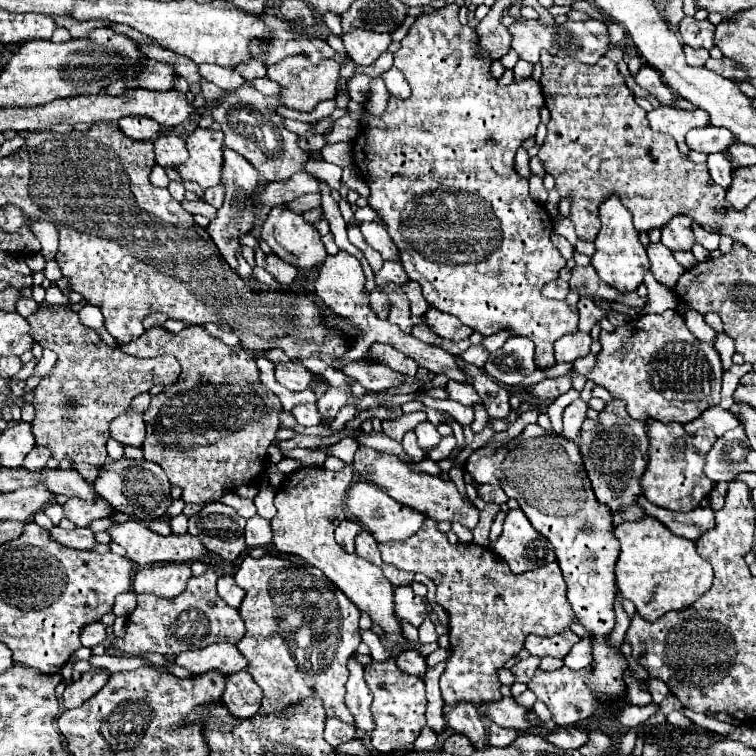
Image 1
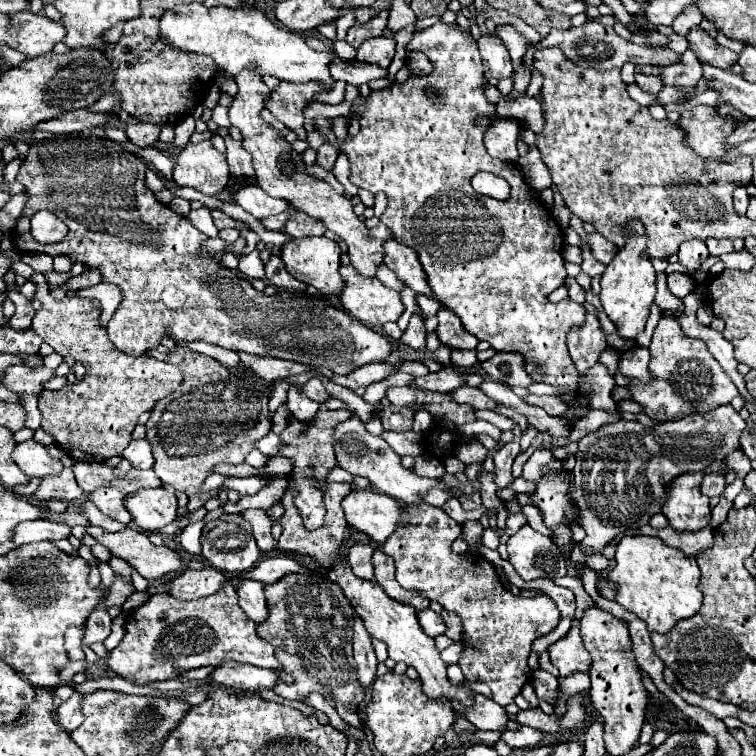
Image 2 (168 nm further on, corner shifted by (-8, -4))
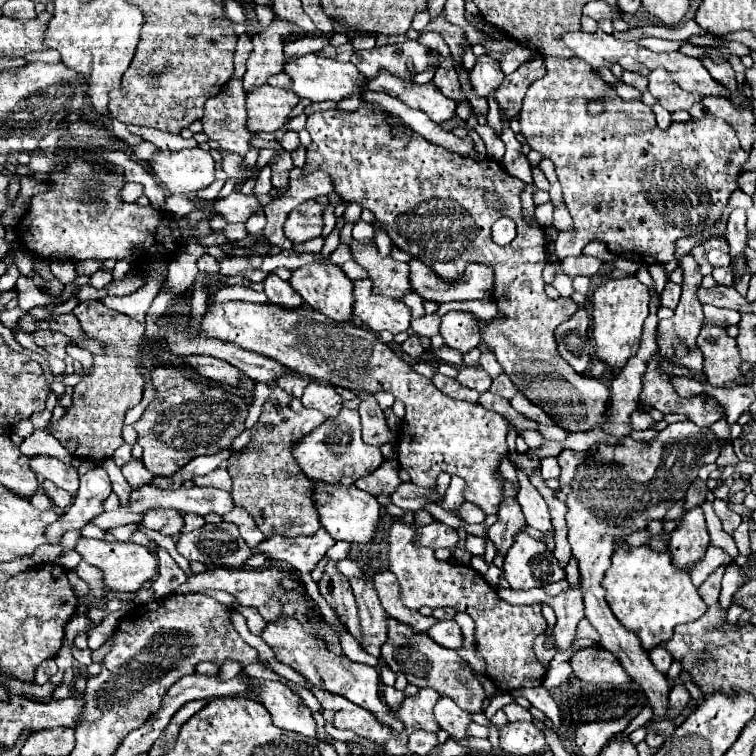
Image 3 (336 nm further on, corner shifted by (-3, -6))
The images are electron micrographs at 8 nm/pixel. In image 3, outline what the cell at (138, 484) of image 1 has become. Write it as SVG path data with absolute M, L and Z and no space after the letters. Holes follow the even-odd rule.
M153 508L149 512L143 514L141 526L149 528L149 530L157 530L165 536L175 536L181 530L181 514L177 514L177 510L167 510L167 508Z

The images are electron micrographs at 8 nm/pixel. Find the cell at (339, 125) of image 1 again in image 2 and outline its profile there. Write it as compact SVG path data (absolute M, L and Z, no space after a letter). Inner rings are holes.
M322 144L316 152L316 164L328 172L332 172L336 158L338 158L338 152L334 152L334 148L330 148L330 144Z

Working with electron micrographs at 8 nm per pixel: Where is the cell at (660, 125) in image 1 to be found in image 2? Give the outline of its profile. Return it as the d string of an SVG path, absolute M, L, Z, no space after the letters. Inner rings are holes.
M716 112L710 120L698 120L684 116L680 120L682 128L686 130L686 142L694 148L702 158L722 158L732 146L726 146L724 138L736 128L734 116L718 116Z

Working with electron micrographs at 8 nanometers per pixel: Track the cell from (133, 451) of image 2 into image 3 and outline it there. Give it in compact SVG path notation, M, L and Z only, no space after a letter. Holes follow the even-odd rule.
M131 458L121 470L123 470L123 476L127 478L127 482L133 488L143 486L143 484L149 484L153 480L153 476L149 474L149 470L143 466L143 462L141 460L135 460L135 458Z

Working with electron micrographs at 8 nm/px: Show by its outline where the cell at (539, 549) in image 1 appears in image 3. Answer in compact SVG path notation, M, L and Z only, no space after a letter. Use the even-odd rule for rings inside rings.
M525 532L517 534L517 538L513 540L513 546L509 548L509 552L505 556L503 572L513 590L529 590L529 588L545 586L545 584L559 582L565 578L565 570L559 566L559 560L555 558L555 554L547 550L545 542L537 542L531 536L527 536Z

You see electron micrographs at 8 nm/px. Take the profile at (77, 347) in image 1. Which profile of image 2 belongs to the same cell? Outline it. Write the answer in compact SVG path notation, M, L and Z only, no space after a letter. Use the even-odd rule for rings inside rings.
M34 274L30 278L36 284L36 298L42 302L42 308L36 312L32 320L32 330L54 348L60 356L70 356L76 362L88 364L90 370L86 372L82 382L76 382L72 386L66 386L58 392L44 390L40 396L40 412L42 412L42 430L54 436L56 446L64 450L68 456L72 456L78 462L106 462L112 456L120 456L124 448L132 440L132 430L136 426L136 420L140 414L150 410L160 398L174 392L182 380L182 374L176 366L160 362L150 356L130 356L120 352L106 334L106 328L100 326L100 308L92 304L90 298L78 298L78 296L66 296L64 300L54 300L46 288L44 274Z

